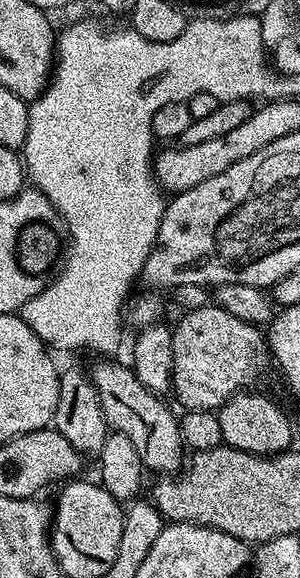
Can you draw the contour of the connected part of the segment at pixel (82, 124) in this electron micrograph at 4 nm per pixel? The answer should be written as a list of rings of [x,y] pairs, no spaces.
[[[239,16],[233,17],[230,20],[192,20],[188,21],[186,28],[183,30],[179,38],[175,38],[173,42],[151,42],[147,38],[143,38],[139,33],[134,32],[129,26],[124,26],[124,28],[105,28],[105,24],[101,20],[77,20],[74,22],[70,28],[60,29],[59,35],[55,40],[55,67],[53,70],[53,75],[50,79],[48,88],[37,97],[36,100],[29,104],[29,125],[27,126],[27,138],[25,139],[25,147],[23,149],[23,159],[25,162],[25,170],[28,179],[31,181],[32,187],[38,192],[42,192],[46,198],[48,198],[55,207],[59,210],[59,214],[63,219],[65,219],[65,224],[69,227],[69,243],[67,245],[67,255],[63,260],[63,267],[56,273],[55,279],[48,286],[45,287],[39,294],[35,294],[35,298],[31,298],[28,302],[21,307],[20,317],[22,320],[27,322],[27,326],[31,326],[31,330],[35,330],[35,334],[47,345],[50,349],[56,350],[56,348],[94,348],[95,351],[101,352],[97,354],[117,354],[121,348],[121,320],[123,324],[123,309],[126,307],[127,301],[130,299],[129,291],[133,288],[133,279],[136,281],[140,277],[143,266],[145,265],[145,260],[151,254],[153,249],[153,243],[157,240],[157,235],[159,234],[159,226],[163,222],[163,214],[165,213],[165,206],[167,203],[166,193],[163,191],[160,184],[157,182],[157,177],[155,175],[155,164],[151,159],[151,152],[149,156],[149,140],[151,141],[151,133],[153,130],[153,119],[155,118],[155,113],[158,112],[163,106],[167,106],[167,102],[179,102],[180,104],[186,103],[195,94],[215,94],[215,98],[219,102],[224,102],[226,100],[247,100],[252,101],[253,96],[262,96],[260,99],[262,101],[268,102],[271,100],[278,99],[282,95],[281,92],[281,80],[282,77],[278,75],[276,71],[271,67],[270,61],[267,59],[267,53],[265,51],[265,43],[263,42],[263,34],[261,33],[261,21],[257,16]]]

